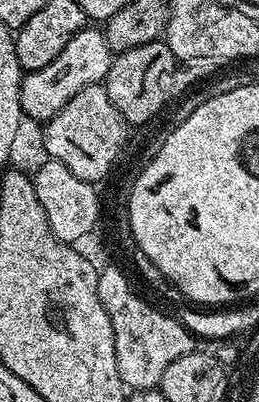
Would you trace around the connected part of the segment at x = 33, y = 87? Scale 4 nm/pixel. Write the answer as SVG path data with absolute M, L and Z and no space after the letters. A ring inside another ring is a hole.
M85 27L62 47L58 59L46 63L46 67L38 67L33 73L25 72L20 79L20 111L23 116L46 123L78 95L86 87L103 82L112 66L113 52L100 27ZM96 28L96 29L92 29Z

